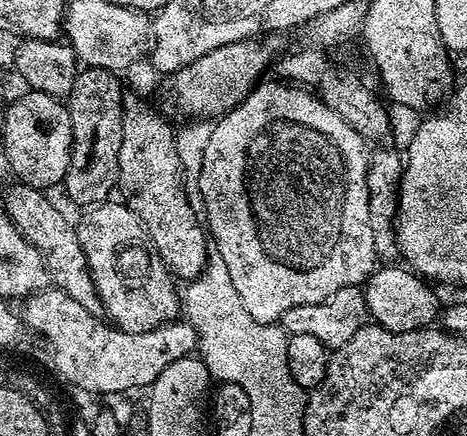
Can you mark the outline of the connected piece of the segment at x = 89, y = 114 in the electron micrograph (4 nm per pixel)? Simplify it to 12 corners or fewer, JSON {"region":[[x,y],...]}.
{"region":[[77,71],[62,181],[82,208],[120,178],[125,93],[111,71]]}

